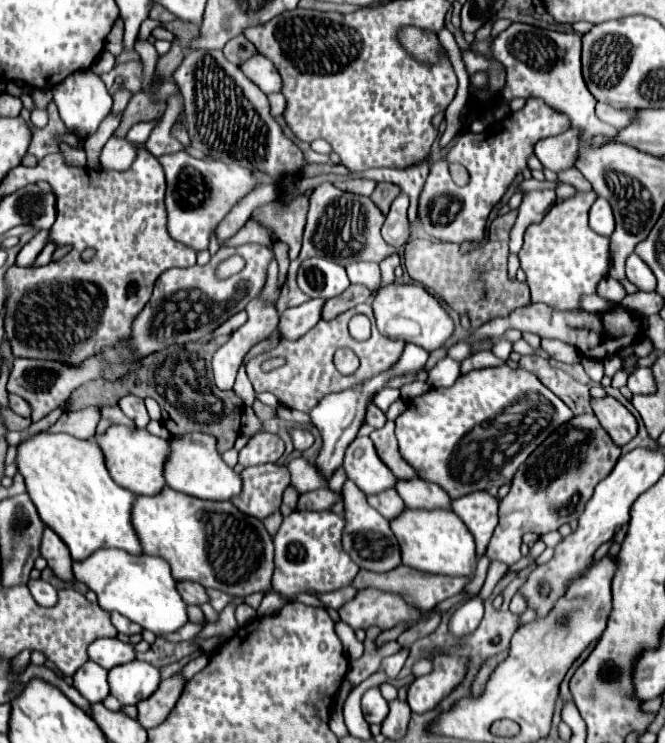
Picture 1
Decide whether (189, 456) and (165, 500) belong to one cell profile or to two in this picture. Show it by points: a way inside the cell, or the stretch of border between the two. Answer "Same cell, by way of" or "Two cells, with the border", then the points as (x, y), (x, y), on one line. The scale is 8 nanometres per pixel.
Two cells, with the border (166, 486), (171, 487), (176, 491), (180, 491), (180, 493), (185, 493), (186, 495), (193, 495), (198, 499), (207, 499), (214, 501), (230, 500)

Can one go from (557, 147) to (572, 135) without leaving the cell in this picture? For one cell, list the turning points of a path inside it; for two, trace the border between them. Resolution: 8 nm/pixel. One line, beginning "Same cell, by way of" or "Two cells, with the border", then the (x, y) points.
Same cell, by way of (563, 138)

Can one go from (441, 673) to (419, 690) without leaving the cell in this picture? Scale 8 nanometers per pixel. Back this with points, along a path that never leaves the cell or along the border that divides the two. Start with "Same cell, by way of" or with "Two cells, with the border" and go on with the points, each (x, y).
Same cell, by way of (432, 693)

